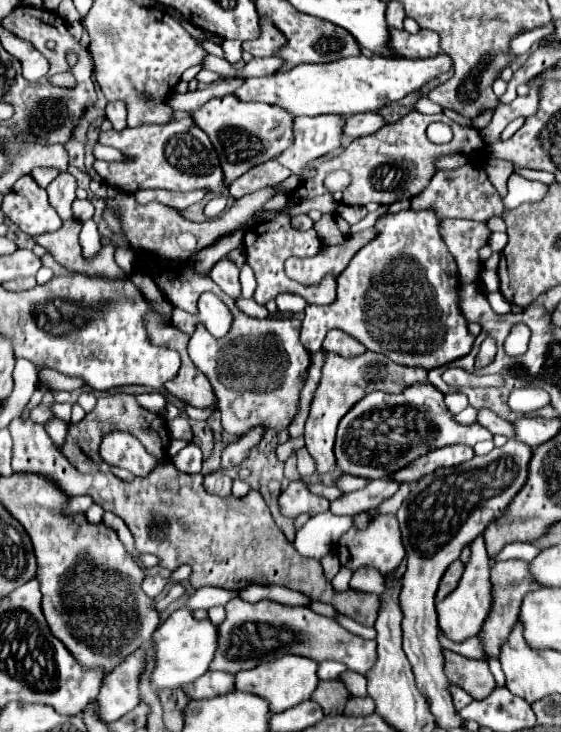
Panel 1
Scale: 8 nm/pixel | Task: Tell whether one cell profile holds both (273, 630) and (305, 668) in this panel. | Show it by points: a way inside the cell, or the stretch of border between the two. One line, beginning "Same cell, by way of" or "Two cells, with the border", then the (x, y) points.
Two cells, with the border (235, 674), (253, 669), (258, 664), (280, 659), (283, 655), (288, 654), (301, 655), (301, 657), (308, 657), (320, 663)

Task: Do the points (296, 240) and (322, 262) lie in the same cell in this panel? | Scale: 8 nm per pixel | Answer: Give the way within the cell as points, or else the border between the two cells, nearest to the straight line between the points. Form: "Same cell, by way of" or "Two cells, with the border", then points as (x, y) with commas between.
Two cells, with the border (322, 244), (321, 250), (314, 257), (293, 257), (287, 259), (287, 262), (284, 264), (284, 266)

